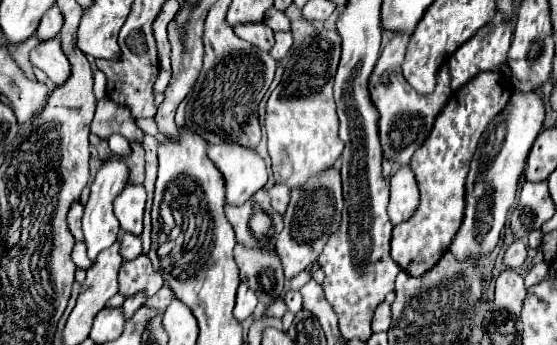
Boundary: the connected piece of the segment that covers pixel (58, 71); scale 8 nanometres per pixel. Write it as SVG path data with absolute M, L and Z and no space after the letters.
M58 37L42 41L38 47L34 47L30 59L34 59L32 65L42 69L54 81L54 85L62 85L70 75L70 61L64 55Z

